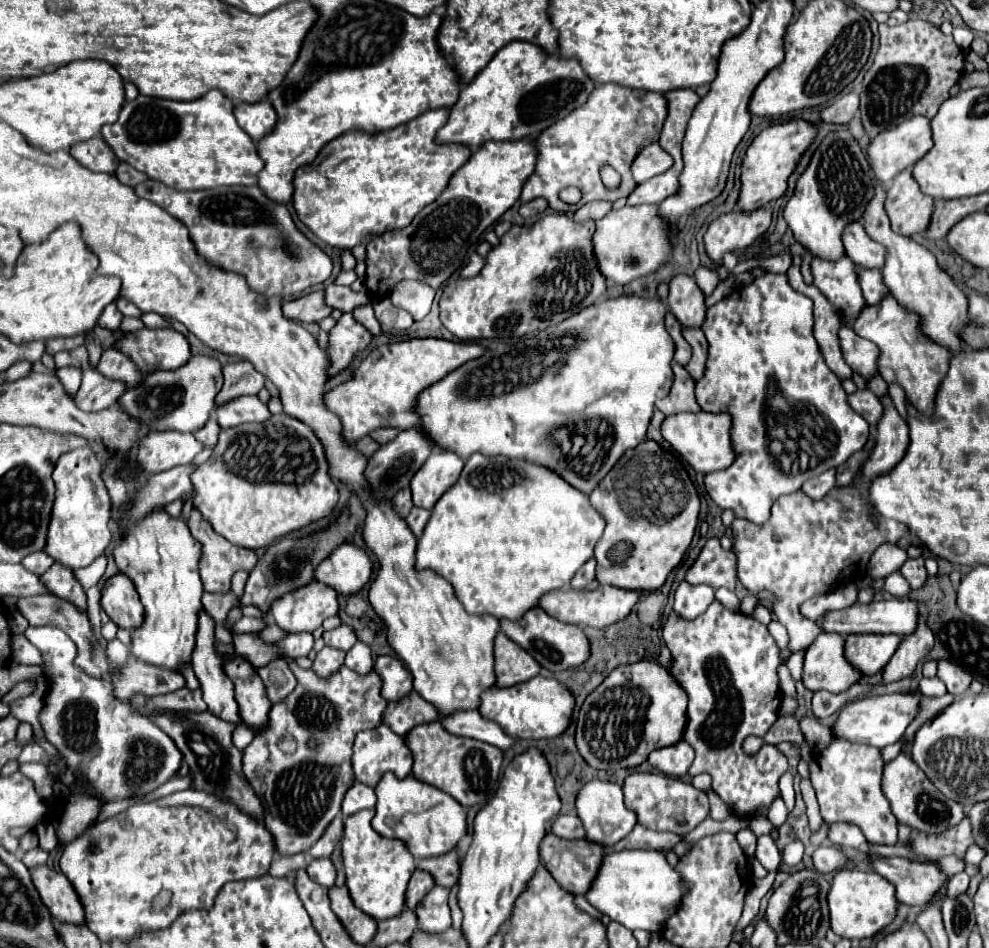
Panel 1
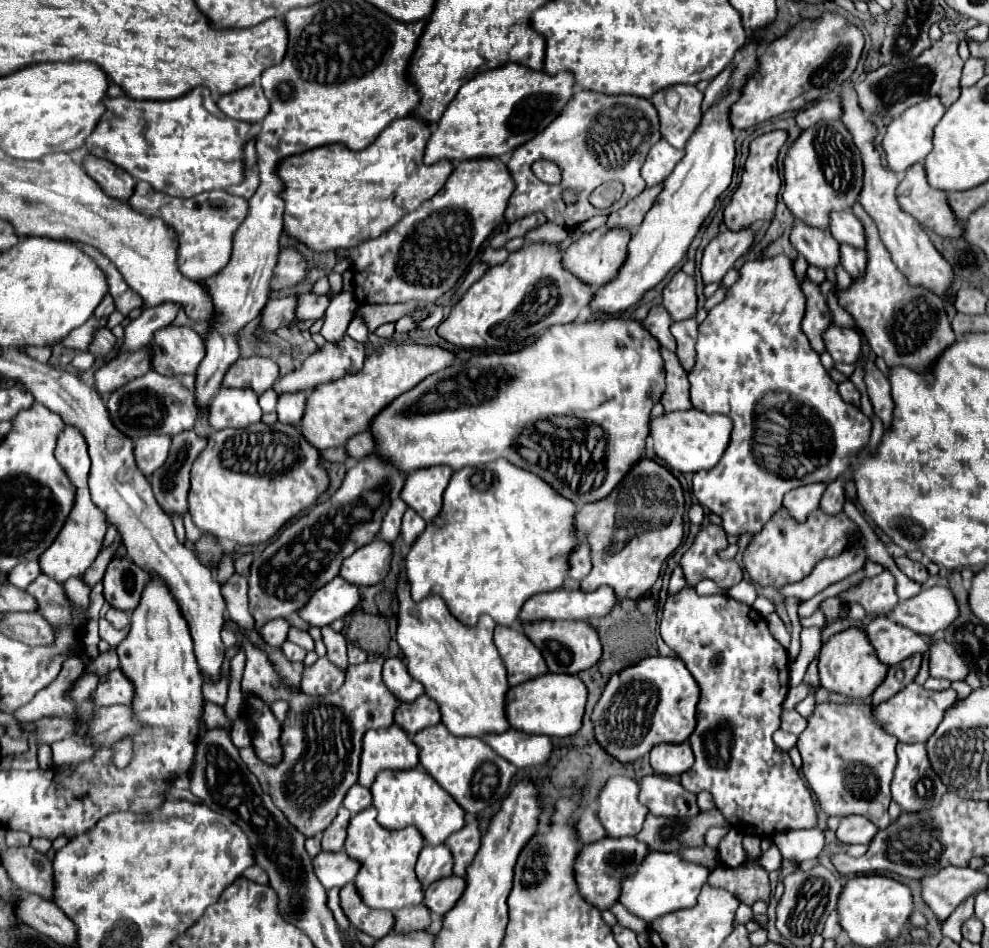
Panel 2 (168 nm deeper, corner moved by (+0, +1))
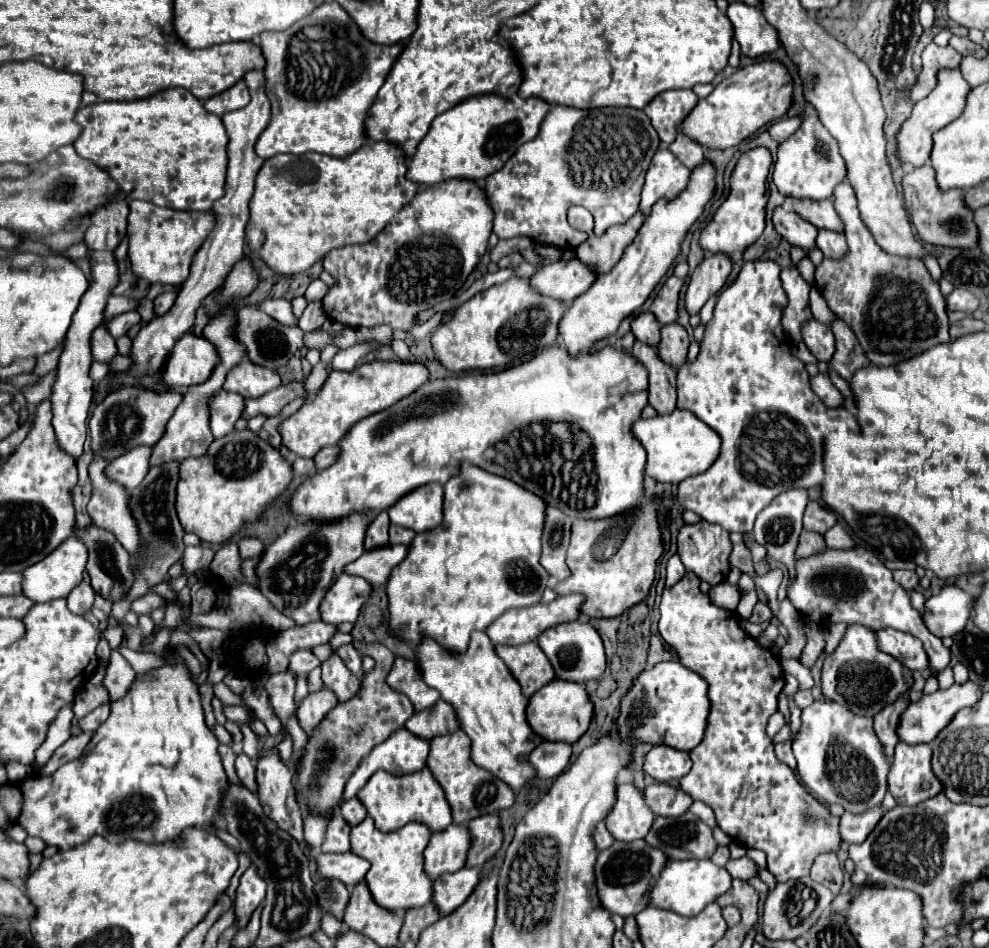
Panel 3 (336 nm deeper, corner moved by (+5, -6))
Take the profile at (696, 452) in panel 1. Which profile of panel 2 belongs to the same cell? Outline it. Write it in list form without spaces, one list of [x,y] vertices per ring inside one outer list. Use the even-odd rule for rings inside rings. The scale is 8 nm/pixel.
[[[695,408],[685,410],[685,412],[669,412],[659,418],[653,418],[653,424],[651,424],[651,434],[655,440],[653,448],[655,448],[657,458],[663,464],[683,474],[711,470],[713,466],[717,466],[717,462],[721,460],[729,444],[731,428],[733,428],[733,422],[725,414],[705,414]]]

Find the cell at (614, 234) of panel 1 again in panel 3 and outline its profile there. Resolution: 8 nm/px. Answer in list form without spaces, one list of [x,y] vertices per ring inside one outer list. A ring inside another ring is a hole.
[[[574,259],[544,265],[530,279],[530,287],[544,297],[568,303],[578,295],[582,295],[594,281],[596,275],[592,275],[588,267],[580,267],[580,261]]]

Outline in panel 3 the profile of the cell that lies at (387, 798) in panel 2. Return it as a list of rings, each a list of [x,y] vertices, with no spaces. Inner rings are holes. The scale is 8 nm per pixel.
[[[424,767],[418,773],[408,773],[408,775],[392,775],[388,771],[376,771],[368,779],[368,783],[358,791],[356,797],[362,801],[368,815],[374,819],[376,827],[384,833],[396,831],[404,827],[408,821],[426,823],[430,831],[442,831],[452,823],[444,789],[428,771],[428,767]]]

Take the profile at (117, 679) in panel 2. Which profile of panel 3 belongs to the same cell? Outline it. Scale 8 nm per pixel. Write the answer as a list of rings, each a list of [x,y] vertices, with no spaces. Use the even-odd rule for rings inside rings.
[[[84,683],[84,687],[80,687],[80,691],[76,693],[76,699],[74,699],[74,705],[72,705],[72,713],[74,713],[76,719],[82,719],[104,701],[108,701],[108,691],[104,687],[98,687],[98,685],[92,685],[92,683]]]

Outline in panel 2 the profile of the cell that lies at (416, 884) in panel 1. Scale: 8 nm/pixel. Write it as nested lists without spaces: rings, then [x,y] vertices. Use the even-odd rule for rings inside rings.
[[[439,844],[437,848],[425,846],[419,854],[415,874],[417,874],[417,880],[421,882],[421,886],[427,888],[431,882],[441,880],[443,876],[449,876],[451,866],[453,866],[453,862],[449,860],[449,850],[443,844]]]

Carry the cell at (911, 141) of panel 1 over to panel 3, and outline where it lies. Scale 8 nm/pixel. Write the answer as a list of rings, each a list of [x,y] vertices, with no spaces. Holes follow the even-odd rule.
[[[960,67],[956,69],[940,69],[936,75],[936,87],[930,91],[928,97],[924,97],[920,103],[914,105],[914,111],[910,115],[910,119],[902,125],[900,133],[898,133],[898,153],[900,153],[900,161],[912,163],[914,167],[924,165],[930,159],[930,151],[932,151],[932,133],[946,127],[948,123],[952,123],[954,119],[958,119],[966,107],[966,95],[970,91],[970,85],[966,83],[966,79],[960,73]]]

